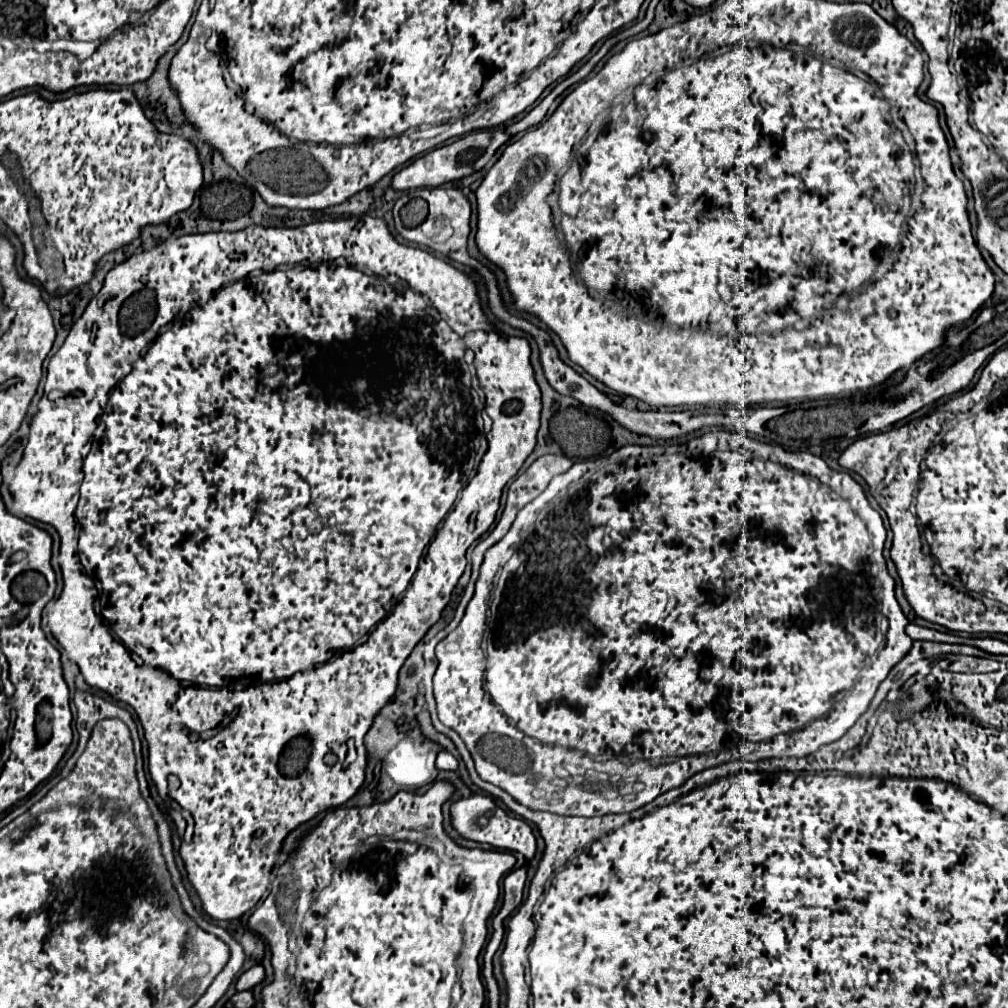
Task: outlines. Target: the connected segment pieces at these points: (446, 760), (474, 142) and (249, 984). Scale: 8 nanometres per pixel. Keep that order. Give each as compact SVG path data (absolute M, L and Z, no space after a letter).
M440 751L440 755L436 755L436 767L438 769L454 769L454 765L458 765L458 761L448 753L448 751Z
M488 129L488 131L470 133L450 145L442 145L442 147L418 157L414 163L410 163L408 167L404 167L402 171L398 171L392 177L390 187L394 191L404 191L404 189L414 189L414 187L438 187L448 181L458 181L474 171L480 171L508 139L510 137L504 133L504 129L494 129L494 131Z
M254 965L248 971L244 971L238 981L236 981L236 989L244 991L244 989L252 989L254 985L258 985L264 979L264 967L262 965Z

